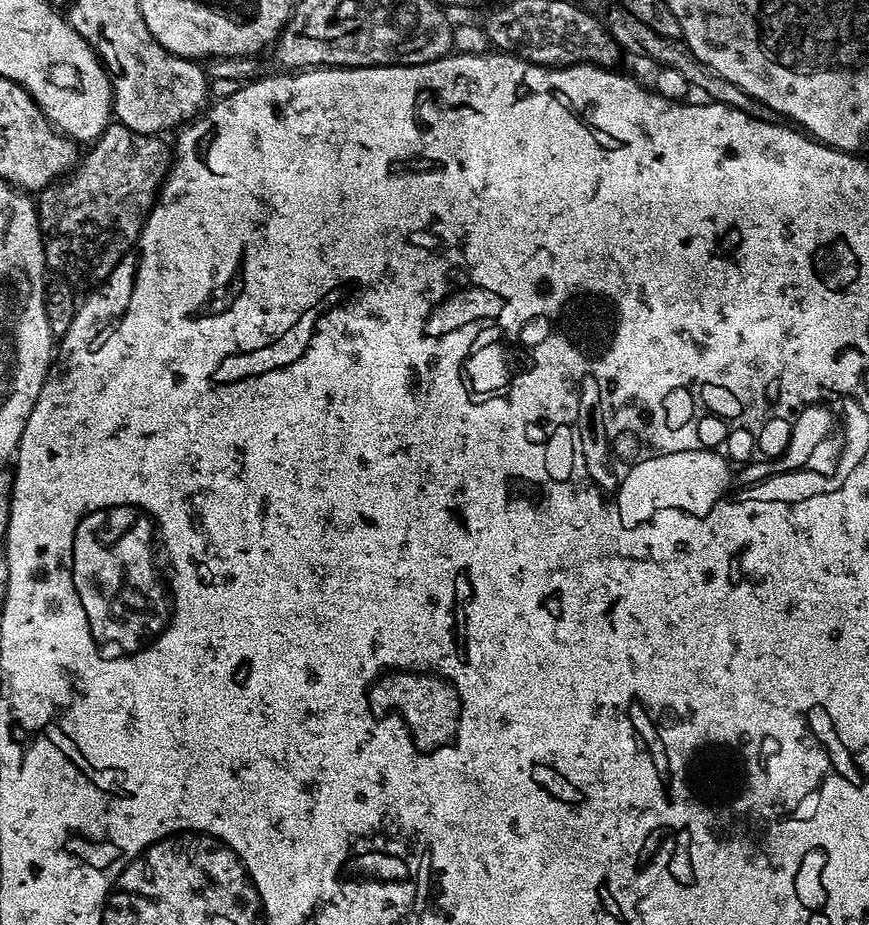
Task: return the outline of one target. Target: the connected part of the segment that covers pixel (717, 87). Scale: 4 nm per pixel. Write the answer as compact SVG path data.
M612 8L602 18L607 26L608 33L615 38L616 43L620 45L623 51L646 56L648 59L658 62L660 64L659 67L673 70L685 83L688 81L690 85L702 90L707 95L705 97L713 103L730 105L731 108L742 109L747 112L756 110L758 104L752 96L746 94L740 87L734 86L732 82L722 78L712 69L698 62L693 52L685 46L682 40L660 36L650 26L636 18L633 11L629 9Z

